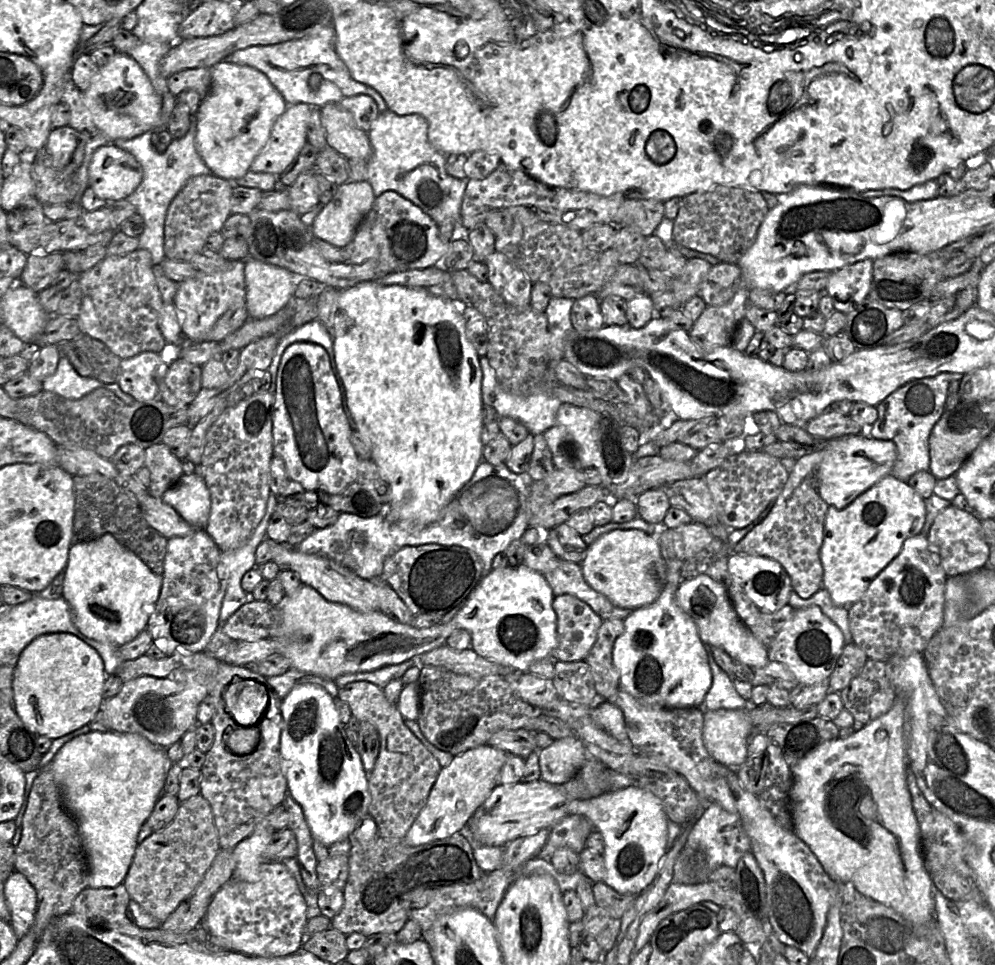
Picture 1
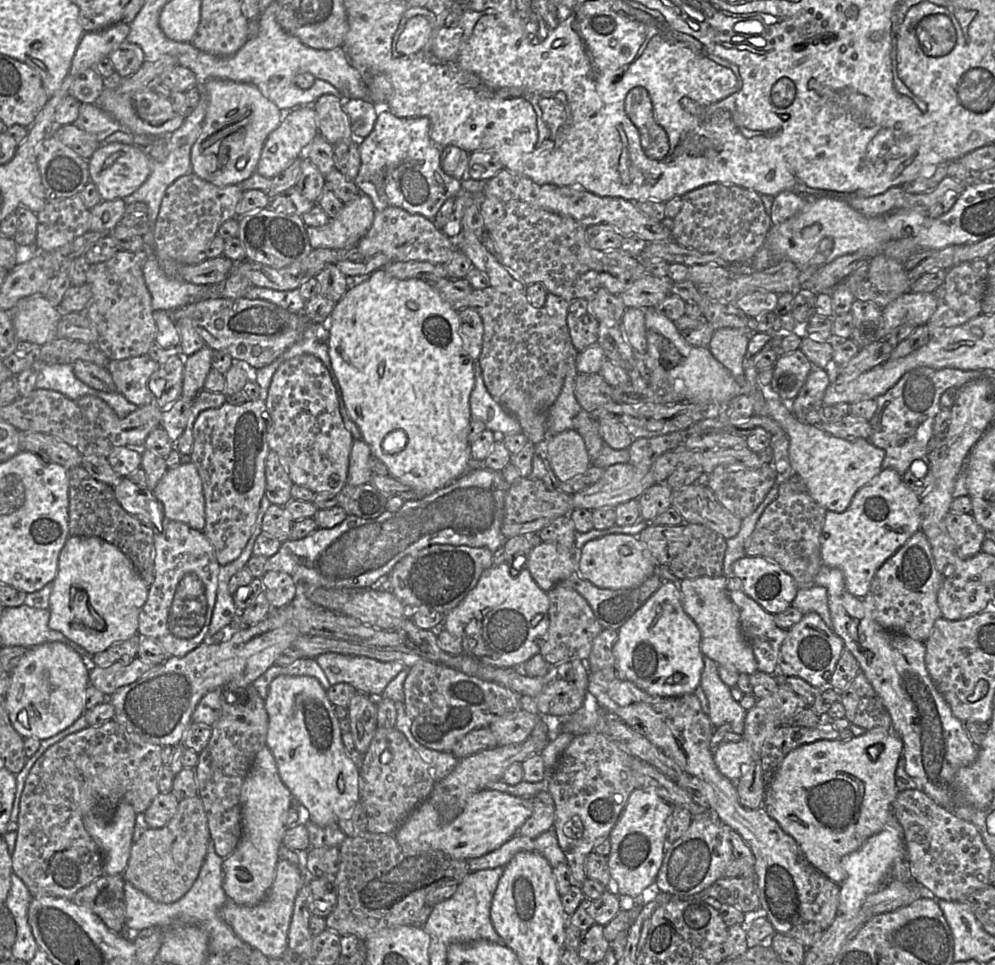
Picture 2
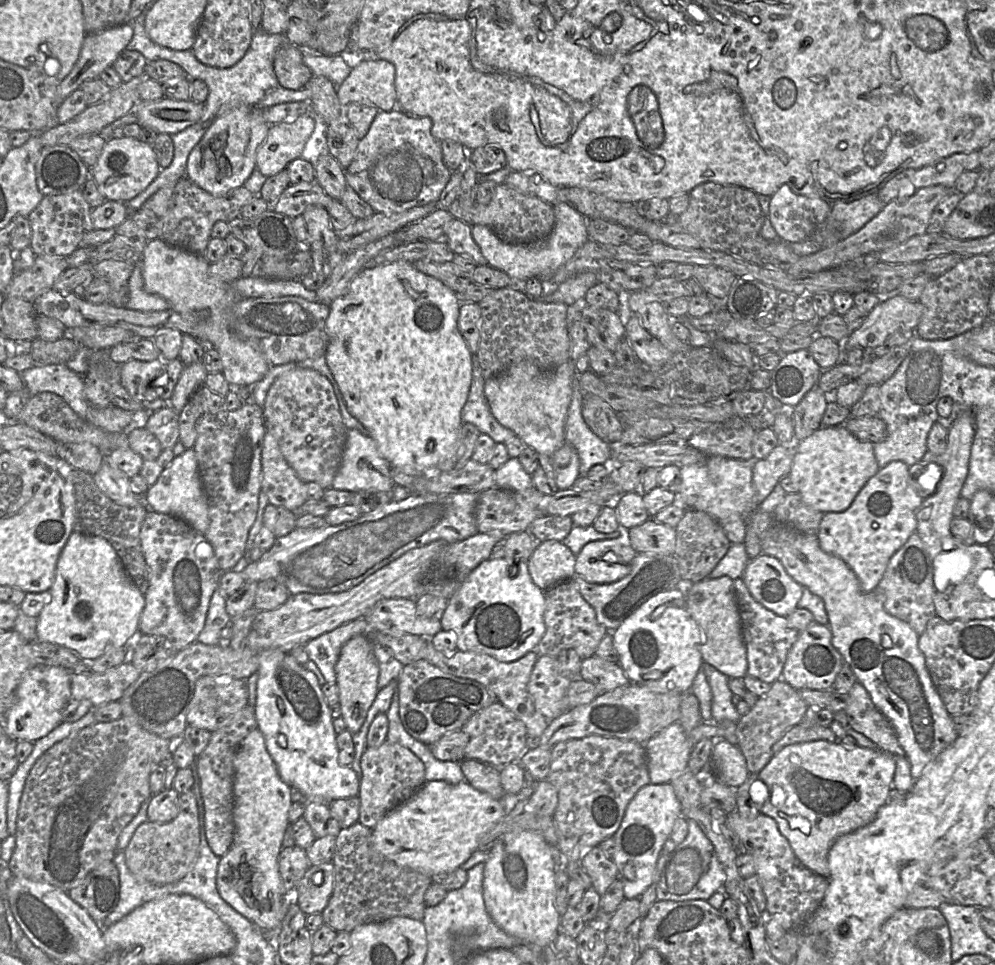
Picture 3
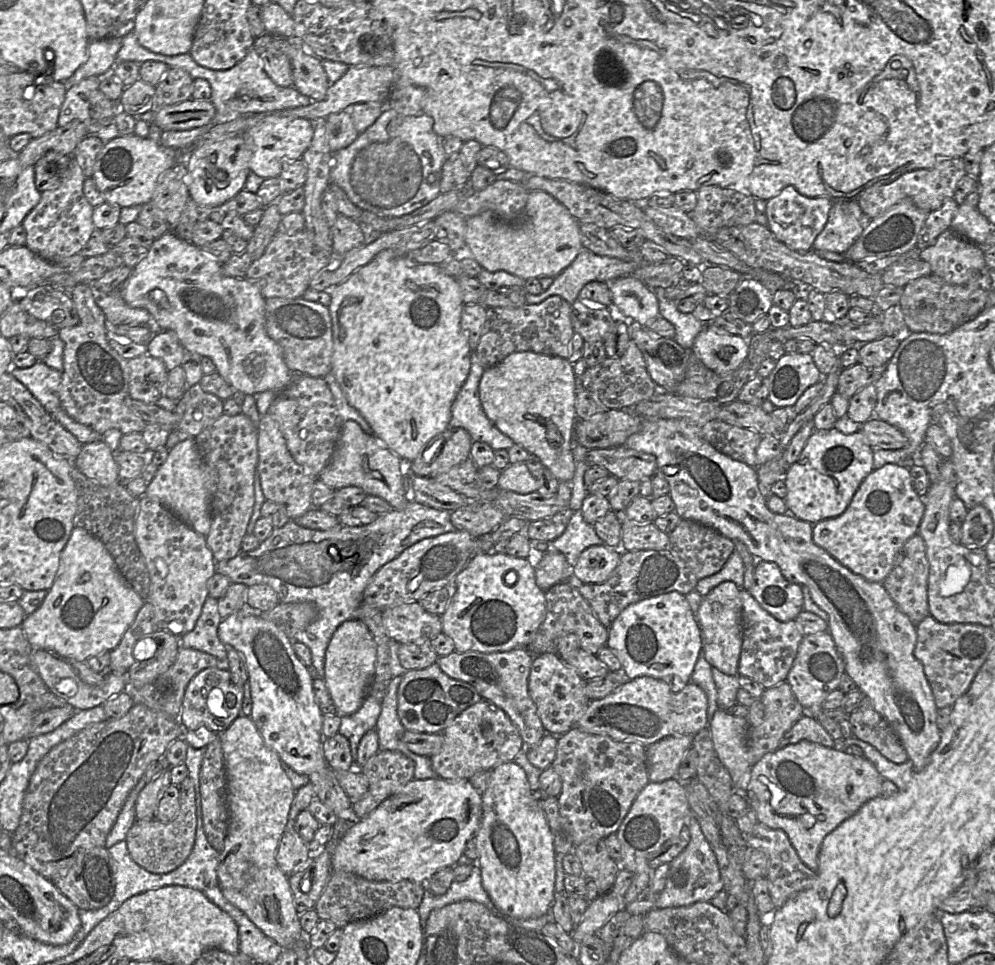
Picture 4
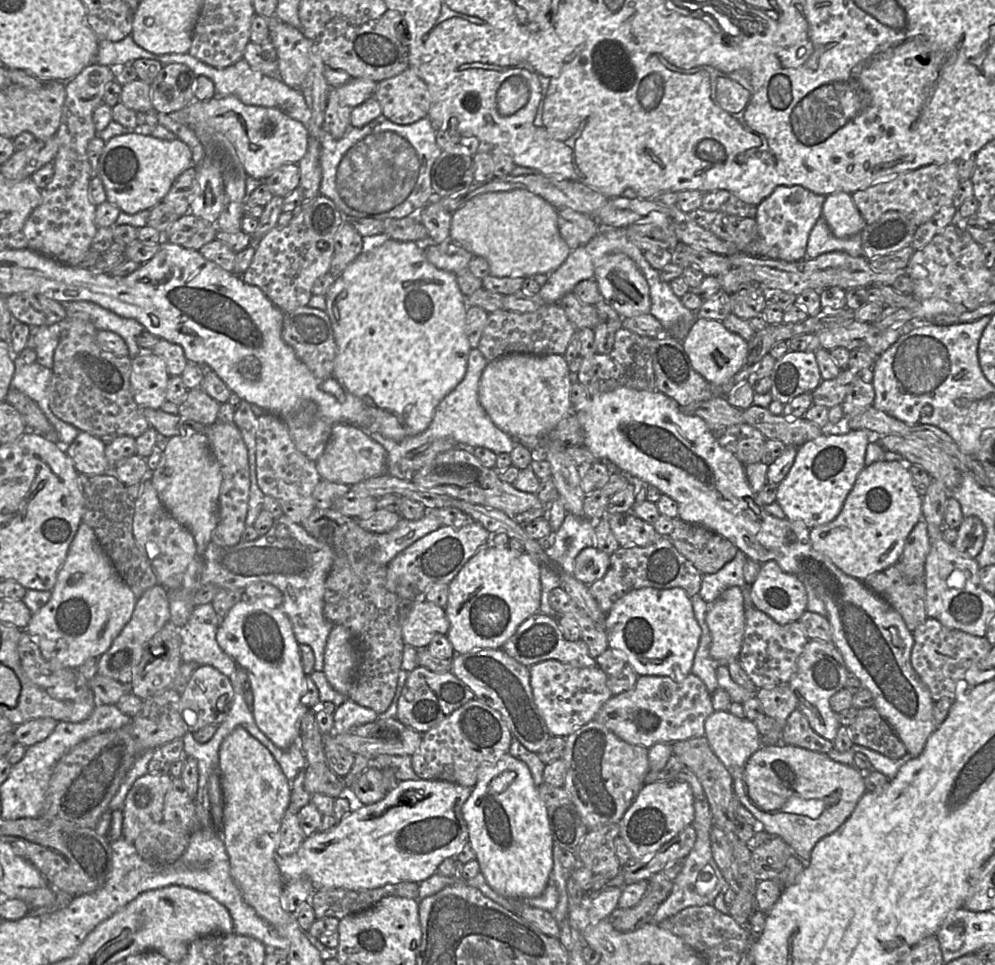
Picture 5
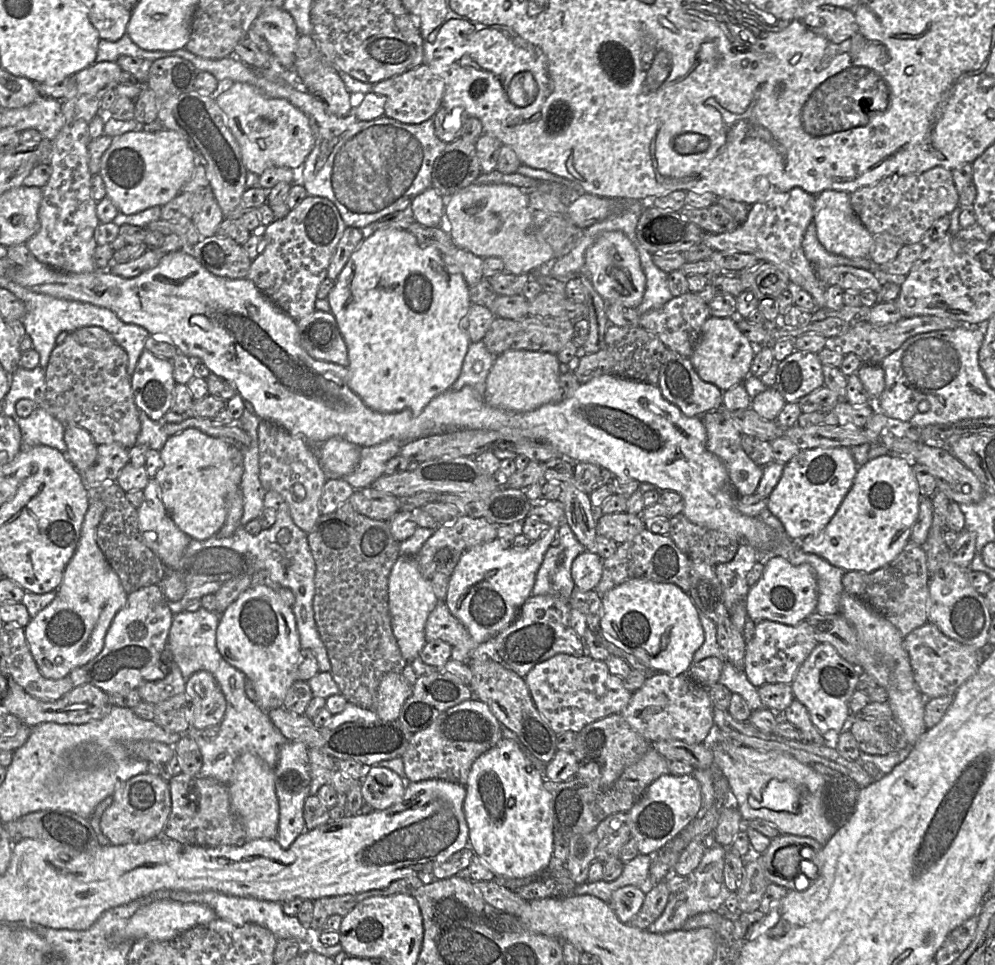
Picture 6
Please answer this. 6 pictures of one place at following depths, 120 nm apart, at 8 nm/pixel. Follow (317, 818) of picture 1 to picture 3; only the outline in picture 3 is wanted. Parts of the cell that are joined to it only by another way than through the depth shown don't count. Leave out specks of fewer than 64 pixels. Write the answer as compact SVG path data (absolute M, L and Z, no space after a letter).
M280 649L263 650L259 653L258 660L259 666L257 672L259 678L257 681L256 705L254 707L257 728L264 736L267 751L269 752L271 758L276 765L280 778L291 788L296 788L300 790L300 792L304 794L305 798L308 801L317 800L323 801L328 804L333 800L357 796L360 789L360 779L358 778L356 772L350 766L343 766L338 761L338 748L336 744L337 734L333 727L333 718L331 716L330 706L326 702L325 696L321 689L321 685L319 684L316 675L300 665L288 652L284 652Z

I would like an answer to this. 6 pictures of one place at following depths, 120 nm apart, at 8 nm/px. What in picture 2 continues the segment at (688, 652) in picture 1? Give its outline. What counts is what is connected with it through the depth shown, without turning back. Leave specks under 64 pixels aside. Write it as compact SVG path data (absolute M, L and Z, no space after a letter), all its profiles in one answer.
M664 581L618 630L613 647L615 669L620 678L631 681L652 696L678 697L693 693L704 669L701 632L685 612L679 585Z

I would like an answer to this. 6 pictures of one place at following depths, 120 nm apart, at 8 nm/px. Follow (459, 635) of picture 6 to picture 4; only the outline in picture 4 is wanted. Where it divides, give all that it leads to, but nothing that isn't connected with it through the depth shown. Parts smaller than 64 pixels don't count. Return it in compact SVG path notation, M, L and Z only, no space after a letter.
M419 602L383 610L382 621L390 639L399 644L431 641L442 633L441 617L427 612Z

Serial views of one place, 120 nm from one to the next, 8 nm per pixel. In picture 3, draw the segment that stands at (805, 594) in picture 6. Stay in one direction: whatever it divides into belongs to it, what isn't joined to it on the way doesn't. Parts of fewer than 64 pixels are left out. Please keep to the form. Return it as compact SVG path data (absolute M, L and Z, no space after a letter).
M761 553L756 558L749 559L742 578L752 597L776 615L787 617L798 607L803 586L786 572L777 558Z

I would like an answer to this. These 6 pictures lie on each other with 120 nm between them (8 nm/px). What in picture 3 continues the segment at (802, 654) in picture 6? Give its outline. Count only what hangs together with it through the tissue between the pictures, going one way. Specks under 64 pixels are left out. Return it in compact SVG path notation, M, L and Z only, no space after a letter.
M742 577L735 579L733 584L747 651L747 675L772 684L782 678L788 652L797 640L800 631L792 628L786 617L776 615L757 602L747 589Z

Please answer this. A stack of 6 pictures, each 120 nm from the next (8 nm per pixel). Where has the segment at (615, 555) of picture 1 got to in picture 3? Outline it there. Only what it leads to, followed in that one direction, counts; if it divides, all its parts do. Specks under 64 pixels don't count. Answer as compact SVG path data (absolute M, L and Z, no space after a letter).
M629 537L596 540L587 543L576 556L575 574L590 583L608 584L625 577L631 570L631 562L638 553L629 544Z

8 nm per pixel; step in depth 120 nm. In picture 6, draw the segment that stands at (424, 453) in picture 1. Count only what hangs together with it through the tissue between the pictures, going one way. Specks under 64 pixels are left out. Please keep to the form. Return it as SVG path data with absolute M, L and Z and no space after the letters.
M387 228L366 232L365 238L352 253L335 280L334 287L329 292L327 300L331 307L330 312L334 315L338 329L347 346L348 386L371 410L381 413L395 413L408 409L413 414L419 414L433 398L450 389L459 377L470 344L467 333L467 317L471 305L468 286L460 273L448 271L443 263L442 253L438 249L432 246L423 246L407 230Z

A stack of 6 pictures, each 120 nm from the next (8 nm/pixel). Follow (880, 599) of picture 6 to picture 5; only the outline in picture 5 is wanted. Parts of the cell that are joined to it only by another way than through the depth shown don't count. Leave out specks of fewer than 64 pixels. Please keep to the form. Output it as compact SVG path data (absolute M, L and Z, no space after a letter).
M900 561L862 582L902 616L911 632L928 618L925 575L908 577L903 573Z

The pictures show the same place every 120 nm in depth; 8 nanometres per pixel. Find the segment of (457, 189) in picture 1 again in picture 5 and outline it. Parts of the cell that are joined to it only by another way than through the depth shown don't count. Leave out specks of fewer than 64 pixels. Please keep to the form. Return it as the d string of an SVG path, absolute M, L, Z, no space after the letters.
M382 114L362 128L351 127L341 139L333 138L320 127L318 141L322 170L320 194L331 199L343 217L400 219L416 215L435 198L430 173L442 149L436 142L436 130L428 117L409 125L399 125Z

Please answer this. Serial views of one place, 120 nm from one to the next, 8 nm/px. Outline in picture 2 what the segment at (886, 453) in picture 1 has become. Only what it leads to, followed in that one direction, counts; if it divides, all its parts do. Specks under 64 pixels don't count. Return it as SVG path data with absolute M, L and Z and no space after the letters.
M768 399L766 405L767 416L777 421L789 438L789 459L792 472L803 478L807 485L807 493L826 510L838 513L845 511L856 492L882 470L881 465L885 457L885 451L871 444L868 439L836 437L817 426L802 423L791 412L789 402Z

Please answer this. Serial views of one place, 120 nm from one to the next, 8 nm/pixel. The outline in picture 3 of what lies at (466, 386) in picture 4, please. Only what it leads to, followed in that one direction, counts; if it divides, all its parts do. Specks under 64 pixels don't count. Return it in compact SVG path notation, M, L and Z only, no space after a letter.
M471 354L471 384L467 399L461 410L462 423L473 424L480 433L489 435L495 443L505 444L515 435L502 426L490 412L484 395L484 382L480 365L475 354Z

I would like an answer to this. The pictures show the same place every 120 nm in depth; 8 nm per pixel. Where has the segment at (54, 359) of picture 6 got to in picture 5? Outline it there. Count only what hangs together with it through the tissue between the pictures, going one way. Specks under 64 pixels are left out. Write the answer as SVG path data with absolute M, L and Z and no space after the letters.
M89 319L69 321L68 334L61 339L54 353L50 408L60 420L103 441L120 436L137 439L150 428L150 424L132 393L132 359L129 355L119 357L102 349L96 341L97 333Z

